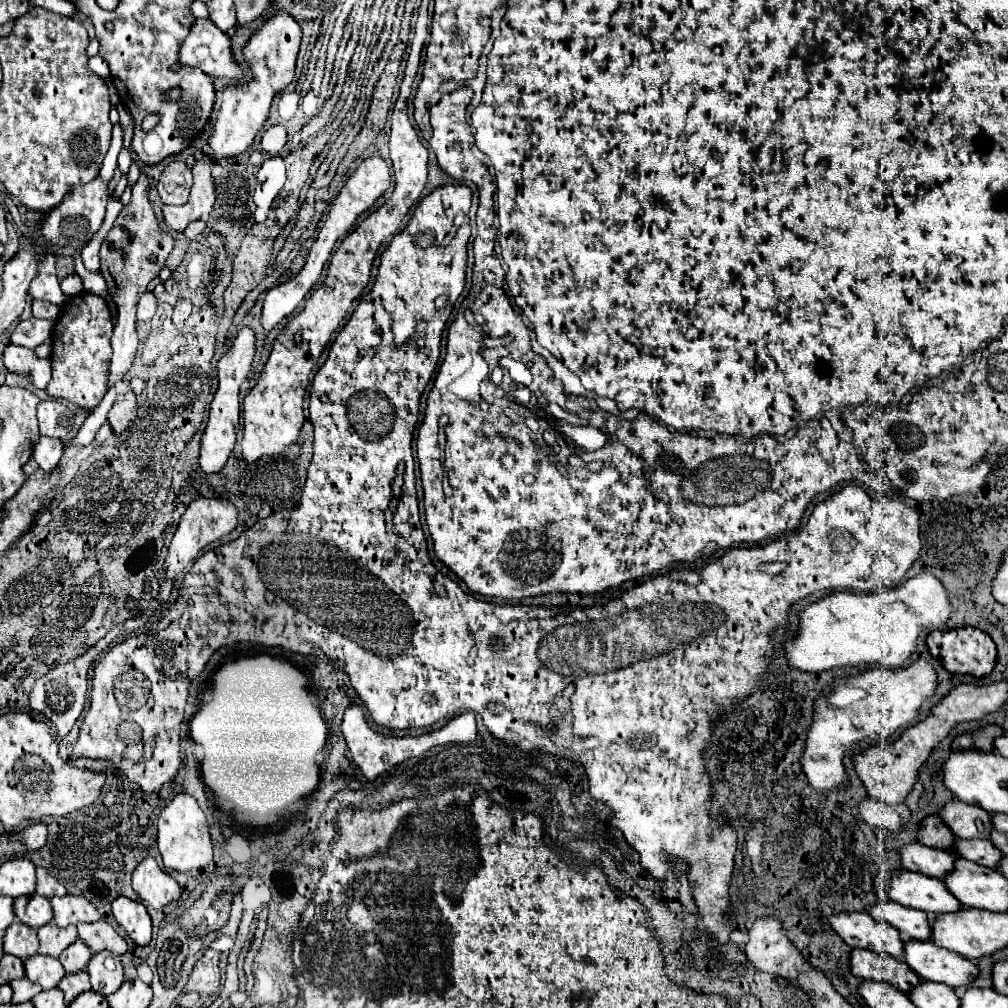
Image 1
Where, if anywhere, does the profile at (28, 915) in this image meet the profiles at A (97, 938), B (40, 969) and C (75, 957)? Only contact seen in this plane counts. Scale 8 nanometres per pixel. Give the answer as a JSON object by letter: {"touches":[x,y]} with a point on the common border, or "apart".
{"A":"apart","B":"apart","C":"apart"}

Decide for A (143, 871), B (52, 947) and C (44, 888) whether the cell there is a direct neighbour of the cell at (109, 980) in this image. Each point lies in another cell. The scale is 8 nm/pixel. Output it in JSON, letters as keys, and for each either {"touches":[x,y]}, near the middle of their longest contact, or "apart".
{"A":"apart","B":"apart","C":"apart"}

